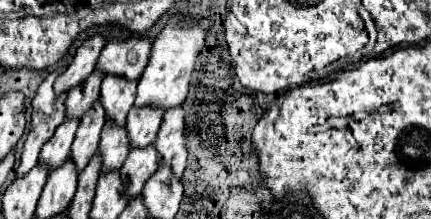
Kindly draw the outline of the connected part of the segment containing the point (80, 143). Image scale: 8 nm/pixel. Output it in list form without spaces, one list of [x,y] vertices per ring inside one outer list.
[[[98,101],[96,103],[96,109],[92,109],[92,113],[86,113],[84,115],[84,121],[80,121],[80,127],[78,127],[76,137],[74,137],[74,143],[72,143],[70,159],[74,161],[78,173],[94,157],[102,127],[104,127],[104,109],[100,109],[100,101]]]

